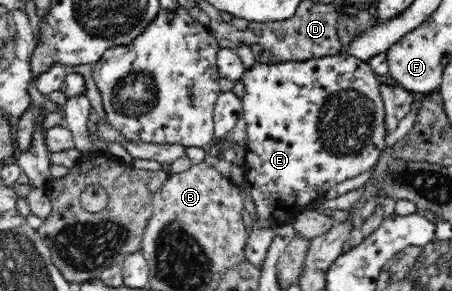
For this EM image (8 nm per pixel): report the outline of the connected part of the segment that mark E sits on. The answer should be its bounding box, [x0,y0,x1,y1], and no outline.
[241,53,388,269]

